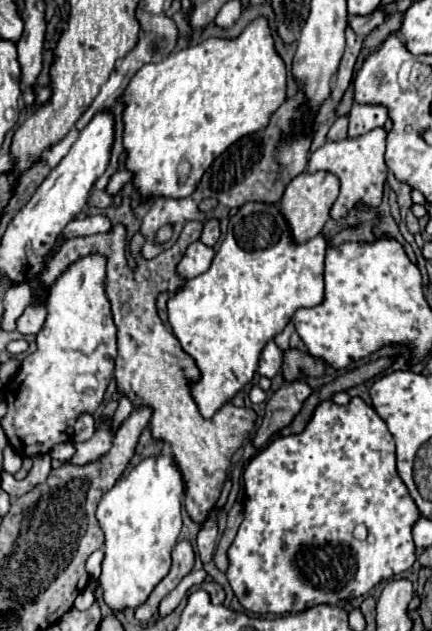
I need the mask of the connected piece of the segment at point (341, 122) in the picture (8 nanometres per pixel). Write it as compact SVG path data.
M339 117L335 119L335 123L331 125L329 133L327 133L327 139L329 141L341 141L347 137L347 117Z

